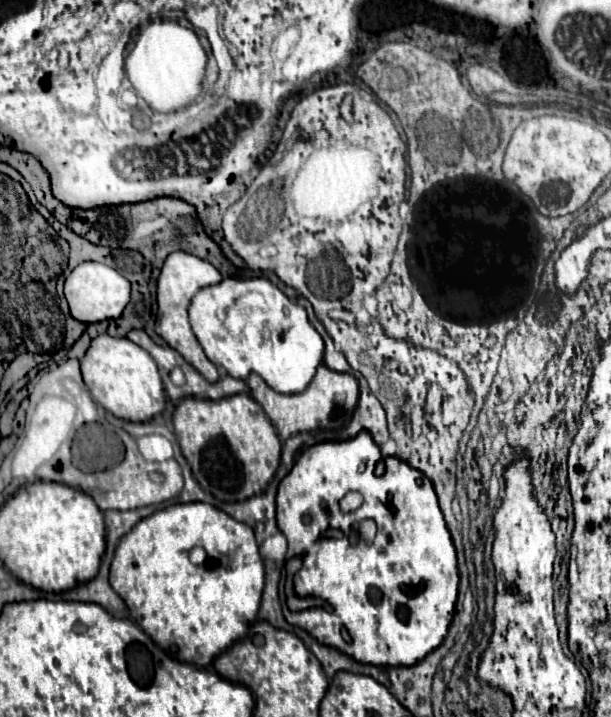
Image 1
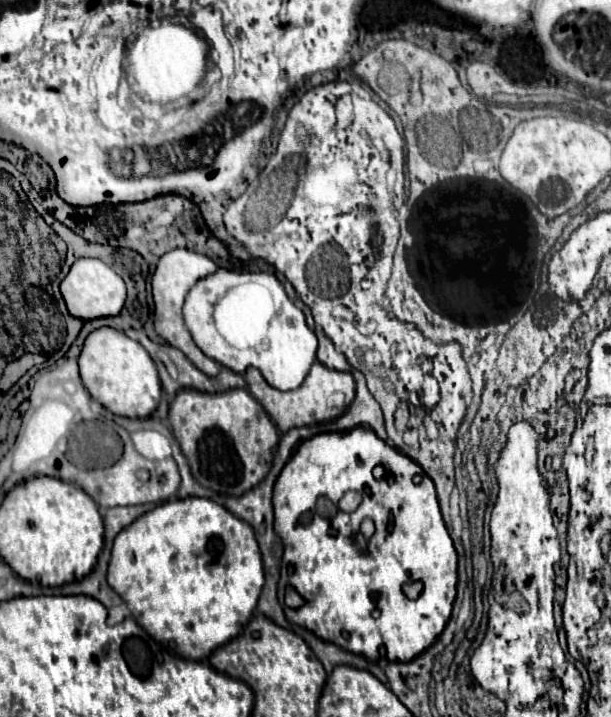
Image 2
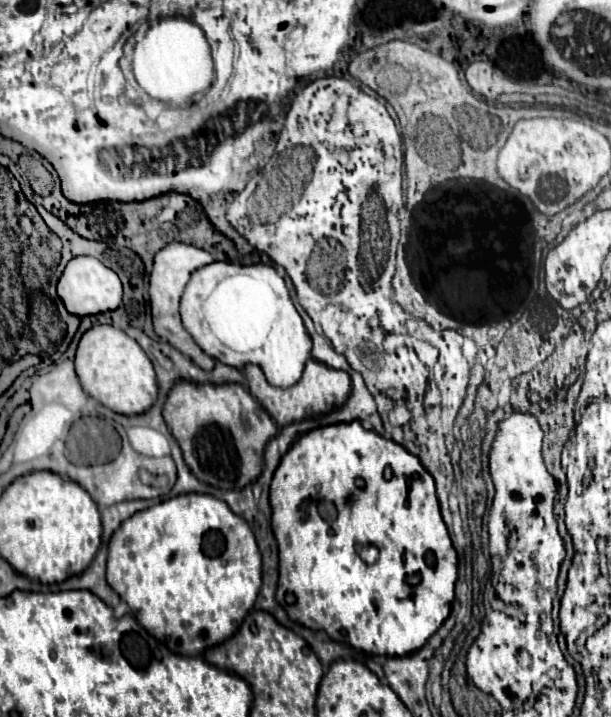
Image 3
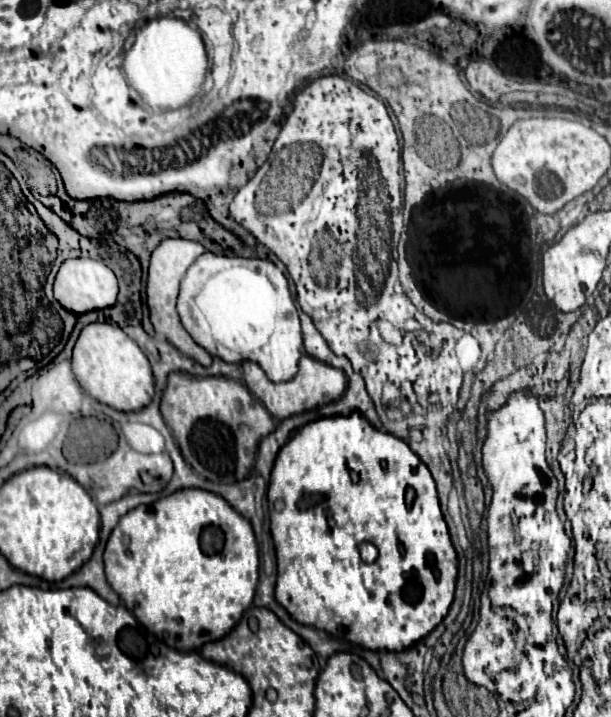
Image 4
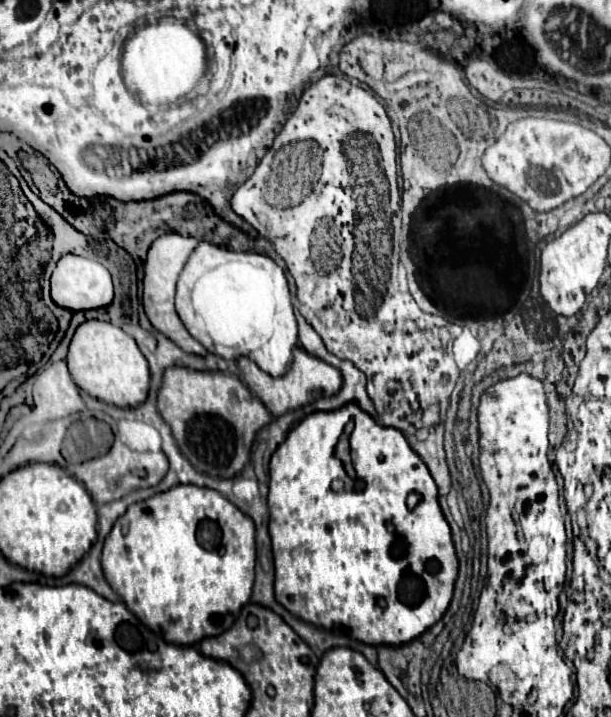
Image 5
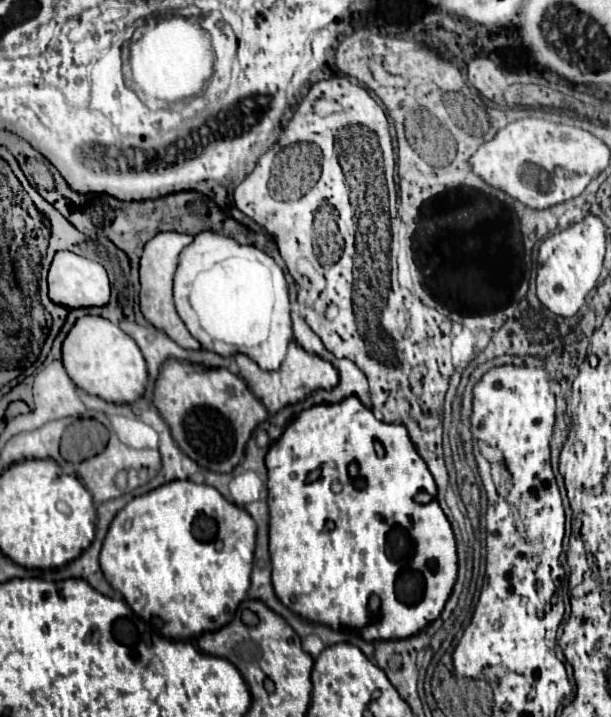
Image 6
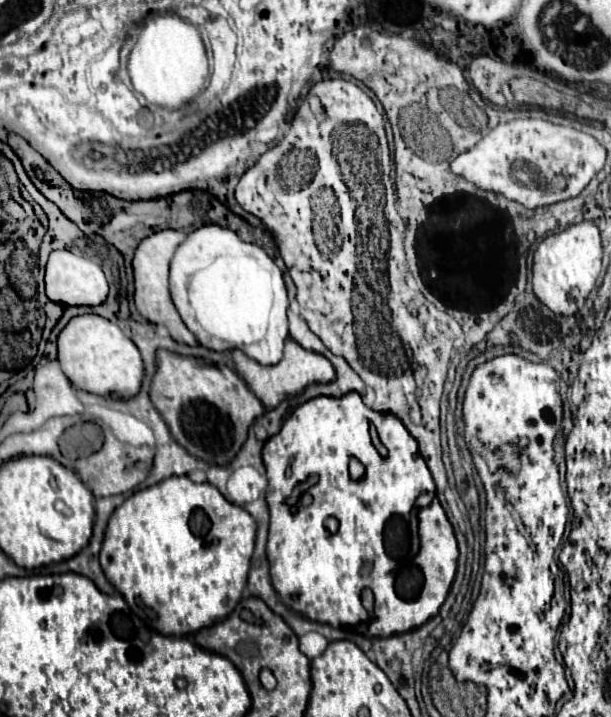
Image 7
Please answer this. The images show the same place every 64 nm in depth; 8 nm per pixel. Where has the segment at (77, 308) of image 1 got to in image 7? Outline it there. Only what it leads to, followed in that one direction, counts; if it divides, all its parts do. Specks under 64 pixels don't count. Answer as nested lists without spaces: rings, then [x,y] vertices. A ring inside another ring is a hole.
[[[54,250],[46,262],[46,296],[64,306],[98,306],[108,296],[108,282],[98,264],[84,256],[76,256],[68,250]]]

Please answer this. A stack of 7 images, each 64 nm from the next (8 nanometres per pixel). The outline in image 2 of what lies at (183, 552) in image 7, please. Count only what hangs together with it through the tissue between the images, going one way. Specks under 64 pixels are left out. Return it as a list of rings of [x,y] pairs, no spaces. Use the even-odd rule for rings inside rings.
[[[190,496],[156,506],[116,536],[108,564],[108,584],[128,604],[134,620],[174,656],[206,660],[218,646],[236,638],[250,620],[264,586],[264,570],[250,524],[208,498]]]

